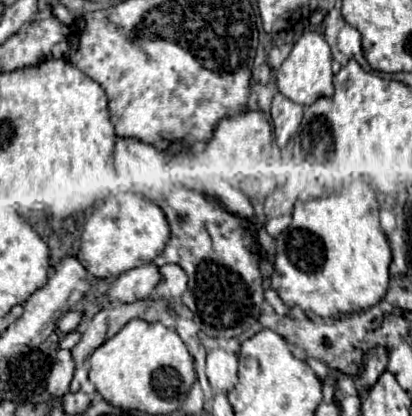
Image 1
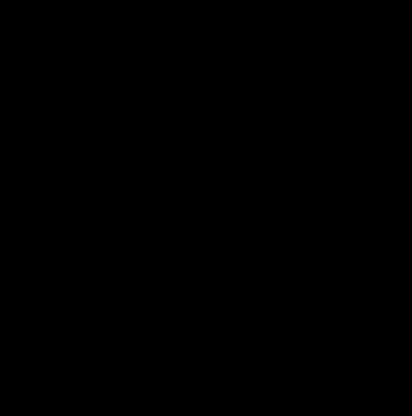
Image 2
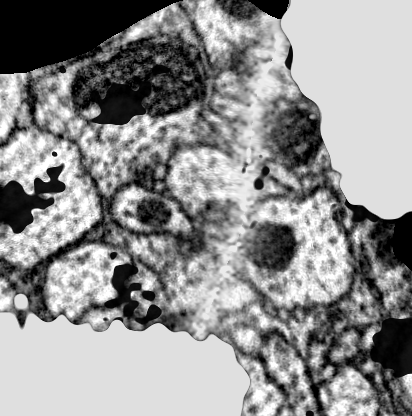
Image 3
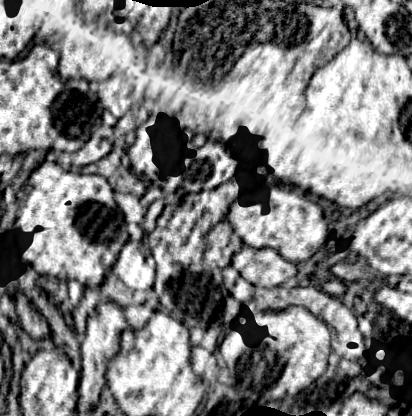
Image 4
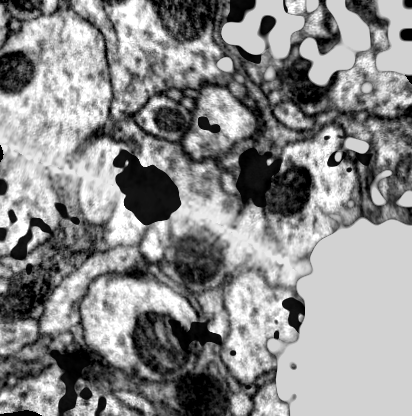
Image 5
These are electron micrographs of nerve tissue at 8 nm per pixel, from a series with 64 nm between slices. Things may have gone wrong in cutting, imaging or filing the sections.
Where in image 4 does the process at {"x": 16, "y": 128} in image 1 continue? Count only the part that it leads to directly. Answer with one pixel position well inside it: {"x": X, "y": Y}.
{"x": 372, "y": 142}

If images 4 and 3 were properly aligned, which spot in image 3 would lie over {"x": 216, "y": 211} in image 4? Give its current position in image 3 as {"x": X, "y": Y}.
{"x": 143, "y": 259}

